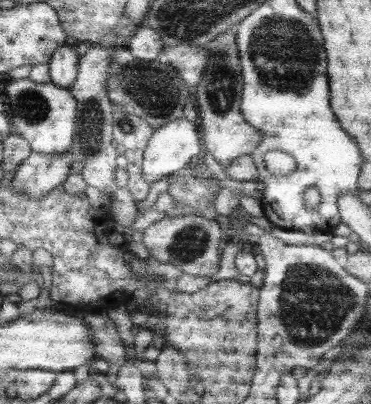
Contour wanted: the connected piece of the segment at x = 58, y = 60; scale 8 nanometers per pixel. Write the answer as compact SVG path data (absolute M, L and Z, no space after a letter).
M73 42L59 46L47 62L50 82L68 89L76 78L80 55L81 49Z

